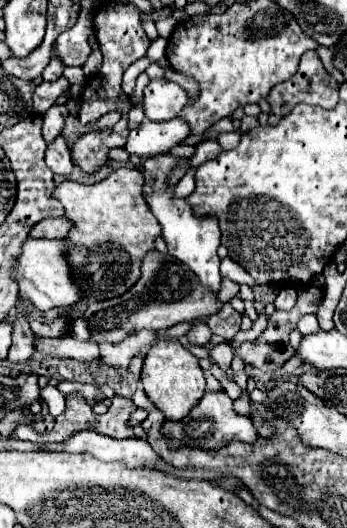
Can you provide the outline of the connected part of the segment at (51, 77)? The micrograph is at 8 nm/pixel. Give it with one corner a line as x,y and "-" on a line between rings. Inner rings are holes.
52,55
52,57
50,57
50,63
46,65
46,69
44,69
44,73
42,73
42,77
48,79
48,81
56,81
56,79
62,75
62,71
64,71
64,63
60,61
60,57

